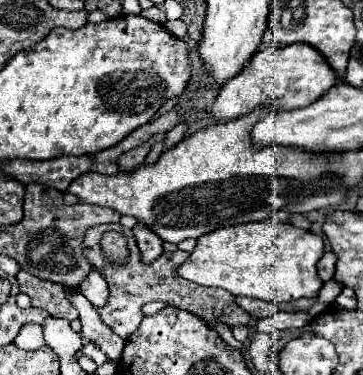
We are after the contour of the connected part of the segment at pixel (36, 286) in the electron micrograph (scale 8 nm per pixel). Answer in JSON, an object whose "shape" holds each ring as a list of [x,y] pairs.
{"shape":[[[20,271],[16,279],[18,279],[20,291],[30,297],[34,307],[46,309],[52,317],[62,317],[68,321],[78,319],[78,311],[70,305],[64,285],[58,285],[46,279],[38,279],[34,275],[28,275],[26,271]]]}

